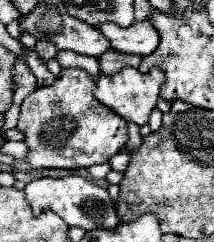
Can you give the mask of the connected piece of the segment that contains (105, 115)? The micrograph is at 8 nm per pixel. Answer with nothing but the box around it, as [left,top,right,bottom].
[17,68,127,168]

